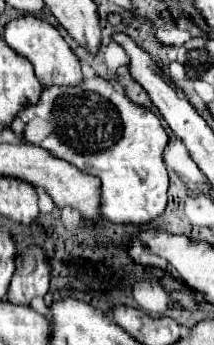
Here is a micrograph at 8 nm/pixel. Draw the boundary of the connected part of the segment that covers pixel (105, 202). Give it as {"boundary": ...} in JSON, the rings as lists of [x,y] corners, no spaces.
{"boundary":[[[94,77],[74,89],[58,89],[58,87],[44,89],[38,107],[26,109],[24,113],[18,115],[18,119],[26,125],[36,119],[44,121],[48,125],[48,131],[50,133],[54,131],[54,133],[52,135],[48,133],[46,139],[42,139],[36,145],[52,151],[54,147],[50,143],[58,139],[64,145],[64,149],[62,149],[64,161],[70,161],[82,173],[100,177],[100,181],[102,181],[102,215],[108,221],[120,223],[120,225],[150,225],[164,213],[166,191],[168,191],[168,173],[162,163],[162,151],[168,143],[168,135],[166,135],[160,119],[152,111],[132,103],[124,93],[118,93],[108,81]]]}

